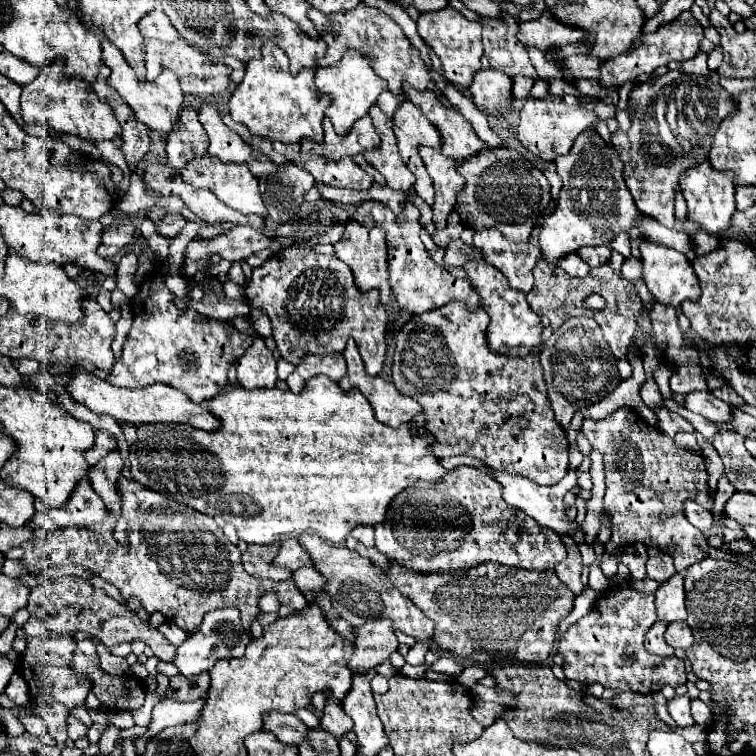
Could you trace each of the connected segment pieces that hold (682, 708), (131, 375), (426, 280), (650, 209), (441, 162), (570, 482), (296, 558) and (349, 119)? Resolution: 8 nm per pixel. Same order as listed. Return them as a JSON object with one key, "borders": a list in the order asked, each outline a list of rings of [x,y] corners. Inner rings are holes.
{"borders":[[[[676,696],[668,702],[668,714],[672,716],[672,720],[676,722],[676,726],[686,728],[686,726],[694,726],[692,716],[690,716],[690,698],[686,696]]],[[[156,258],[152,272],[140,282],[130,302],[134,316],[132,328],[126,336],[120,360],[114,362],[106,380],[120,388],[146,388],[154,382],[162,382],[188,394],[192,402],[202,404],[226,388],[228,368],[252,346],[252,336],[232,328],[230,320],[214,320],[192,308],[180,310],[174,304],[176,296],[166,288],[166,272],[168,258]]],[[[364,202],[358,206],[356,216],[360,224],[372,228],[372,226],[382,226],[386,230],[386,242],[388,242],[388,262],[390,262],[390,286],[396,296],[398,304],[406,304],[406,308],[412,314],[422,314],[428,312],[430,308],[444,306],[454,300],[462,300],[468,308],[478,306],[478,294],[472,290],[472,284],[464,278],[452,276],[446,268],[438,266],[430,254],[426,252],[422,240],[420,240],[420,212],[418,208],[408,202],[404,204],[404,210],[400,214],[394,214],[388,206],[380,202]]],[[[670,70],[656,80],[638,84],[628,98],[632,126],[628,132],[612,132],[612,144],[624,162],[624,180],[634,196],[640,214],[646,214],[666,228],[674,228],[674,194],[680,176],[704,162],[710,152],[714,132],[734,110],[730,94],[706,76]]],[[[420,146],[420,156],[426,164],[428,174],[434,180],[436,202],[434,202],[434,224],[436,228],[444,226],[444,220],[452,212],[456,204],[456,194],[464,188],[464,178],[456,172],[458,162],[454,158],[446,158],[438,148]]],[[[494,470],[494,480],[502,484],[502,498],[510,504],[516,506],[520,510],[524,510],[528,516],[532,516],[540,526],[546,526],[550,530],[554,530],[558,536],[570,536],[576,544],[582,544],[586,538],[584,528],[578,524],[578,520],[570,520],[564,512],[564,494],[576,486],[576,472],[568,472],[558,484],[554,486],[540,486],[536,482],[530,482],[528,478],[522,476],[512,476],[512,474],[502,474],[498,470]]],[[[290,538],[290,540],[282,542],[282,548],[280,548],[278,556],[274,558],[274,564],[282,566],[282,568],[298,570],[302,566],[312,566],[312,558],[308,558],[308,550],[304,550],[304,546],[300,546],[300,542],[296,538]]],[[[346,50],[342,60],[328,66],[328,68],[318,68],[316,70],[316,86],[320,92],[328,94],[332,104],[326,108],[326,116],[332,120],[334,130],[338,136],[348,134],[352,124],[362,118],[368,108],[378,100],[378,96],[386,90],[386,82],[376,76],[372,70],[372,60],[358,50]]]]}

